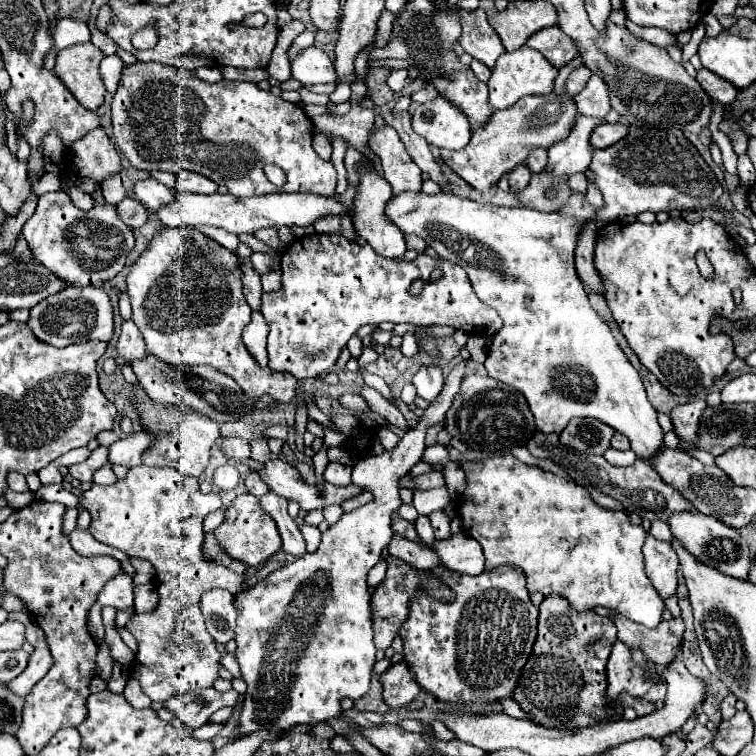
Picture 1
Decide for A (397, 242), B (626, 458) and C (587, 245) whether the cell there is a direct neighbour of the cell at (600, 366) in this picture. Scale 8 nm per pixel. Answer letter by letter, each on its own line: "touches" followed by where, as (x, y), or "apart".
A: touches (390, 219)
B: touches (634, 452)
C: touches (573, 257)

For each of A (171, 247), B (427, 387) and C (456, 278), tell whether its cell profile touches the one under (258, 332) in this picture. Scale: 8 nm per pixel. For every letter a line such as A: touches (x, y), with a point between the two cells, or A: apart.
A: touches (246, 347)
B: apart
C: touches (267, 335)

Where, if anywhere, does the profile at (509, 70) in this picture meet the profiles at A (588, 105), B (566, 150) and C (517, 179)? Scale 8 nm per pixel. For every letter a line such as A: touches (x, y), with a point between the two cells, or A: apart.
A: apart
B: apart
C: apart

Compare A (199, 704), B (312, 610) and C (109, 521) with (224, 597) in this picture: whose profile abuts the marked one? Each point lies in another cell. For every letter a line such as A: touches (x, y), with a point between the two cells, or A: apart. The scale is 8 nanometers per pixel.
A: apart
B: touches (236, 616)
C: touches (201, 612)

